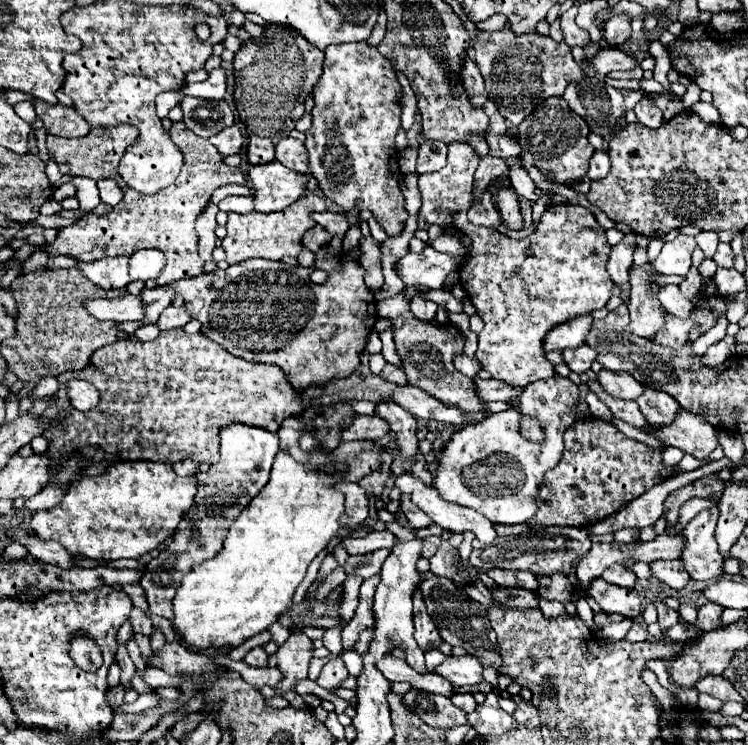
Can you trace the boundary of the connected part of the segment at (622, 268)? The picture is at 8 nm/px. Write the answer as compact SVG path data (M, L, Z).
M618 243L608 253L608 265L606 265L606 269L608 269L612 281L616 285L620 285L622 297L624 297L624 293L630 291L630 285L626 285L626 273L628 273L628 269L632 265L634 247L636 247L636 243Z

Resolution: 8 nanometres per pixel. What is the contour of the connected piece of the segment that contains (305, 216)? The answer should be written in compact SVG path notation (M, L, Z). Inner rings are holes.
M306 193L298 201L294 201L294 205L278 213L258 213L258 211L252 211L248 215L228 213L228 223L226 223L228 235L222 241L222 247L226 251L226 261L234 265L250 257L262 257L262 259L274 259L274 261L280 261L286 255L298 257L304 249L302 245L304 233L316 225L316 221L310 215L314 211L320 213L324 209L326 209L326 201L322 197L314 193Z

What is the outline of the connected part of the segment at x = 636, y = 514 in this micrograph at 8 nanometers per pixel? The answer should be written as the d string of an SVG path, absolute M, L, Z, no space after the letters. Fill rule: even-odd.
M722 459L722 461L708 463L704 467L698 467L690 473L680 473L676 477L668 477L668 479L664 479L664 483L654 485L652 489L642 493L640 497L626 503L618 513L598 521L596 525L588 525L586 529L592 535L602 535L602 533L614 533L614 531L624 529L624 527L640 527L642 529L646 525L654 525L664 511L666 495L670 495L674 489L680 489L682 485L688 485L704 475L710 475L710 473L724 469L728 463L730 463L728 459Z

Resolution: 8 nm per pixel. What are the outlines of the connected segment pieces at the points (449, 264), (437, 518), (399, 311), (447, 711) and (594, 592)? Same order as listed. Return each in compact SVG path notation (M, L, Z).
M430 245L422 253L408 253L396 263L396 273L406 287L426 287L428 291L440 289L446 275L460 265L462 257L452 257L434 251Z
M402 473L400 477L396 477L394 487L398 487L402 495L408 495L410 501L412 501L414 505L418 505L418 507L420 507L420 509L422 509L422 511L424 511L436 525L440 525L440 527L446 529L446 531L452 531L452 533L472 531L484 545L490 543L490 541L494 541L494 539L498 537L496 531L494 531L494 527L492 527L492 521L488 521L486 517L482 517L482 515L476 513L474 509L468 509L468 507L462 507L462 505L458 505L458 503L446 501L444 497L438 495L438 491L436 491L432 485L426 485L426 483L424 483L420 477L416 477L416 475Z
M400 293L396 297L388 297L376 305L378 315L386 317L394 323L394 343L398 349L398 355L402 357L404 363L404 373L408 375L408 383L414 387L424 389L428 395L436 397L448 407L460 407L466 413L478 413L478 411L488 411L488 405L480 399L474 379L466 377L456 371L454 367L454 357L462 353L464 349L464 335L460 329L452 323L438 325L438 323L422 323L418 321L412 311L408 309L406 297Z
M410 689L402 699L406 707L418 717L422 717L422 721L426 721L428 725L442 725L442 729L450 729L466 723L466 713L454 707L448 697L426 693L420 689Z
M602 577L590 581L588 595L592 595L606 613L622 613L624 617L636 617L642 611L640 597L634 589L622 589L618 585L610 585Z

